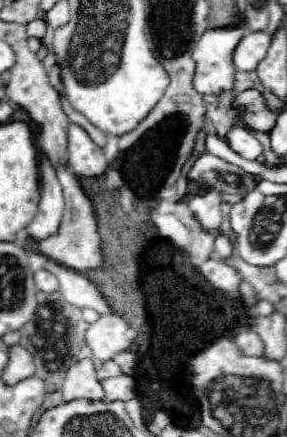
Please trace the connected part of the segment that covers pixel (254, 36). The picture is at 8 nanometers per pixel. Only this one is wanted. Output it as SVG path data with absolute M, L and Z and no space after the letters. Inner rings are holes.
M249 31L235 49L233 61L237 71L255 71L261 59L267 55L267 47L271 43L271 35L265 31Z

